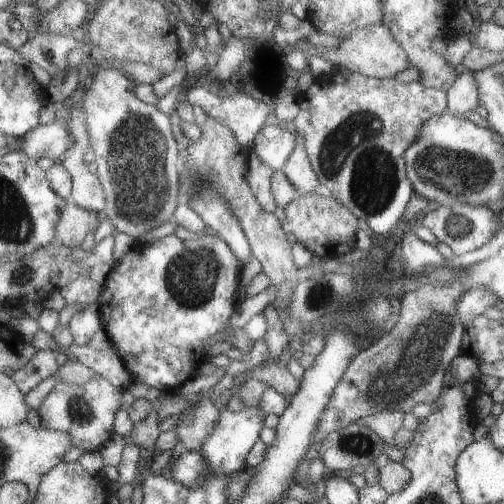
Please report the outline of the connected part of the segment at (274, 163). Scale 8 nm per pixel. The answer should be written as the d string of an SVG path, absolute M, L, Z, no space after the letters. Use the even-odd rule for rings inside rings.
M280 124L262 128L254 140L253 149L267 166L279 172L296 147L295 134Z

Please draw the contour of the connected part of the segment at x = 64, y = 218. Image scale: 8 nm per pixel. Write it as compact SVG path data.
M67 203L61 212L61 220L57 224L56 242L75 248L83 244L87 234L95 232L101 221L97 220L95 211L81 208L77 204Z

